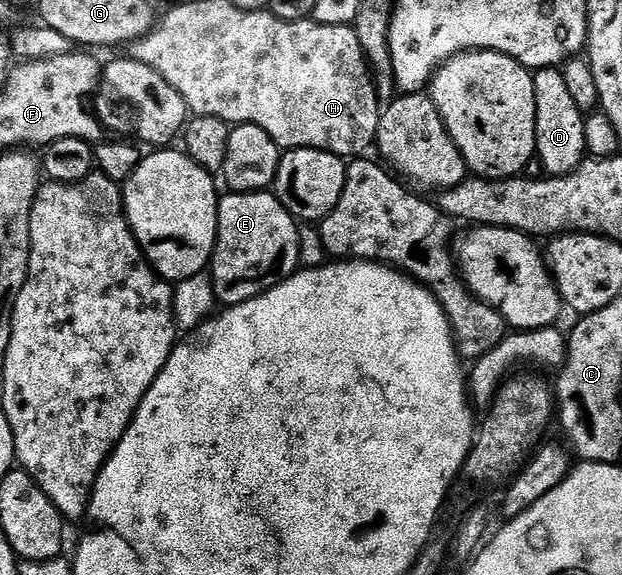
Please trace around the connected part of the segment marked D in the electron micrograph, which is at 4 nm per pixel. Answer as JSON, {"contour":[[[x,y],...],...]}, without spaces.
{"contour":[[[544,67],[534,72],[536,87],[536,151],[535,154],[540,161],[542,170],[548,176],[567,175],[571,171],[576,171],[580,163],[587,155],[585,145],[585,118],[584,112],[577,109],[573,102],[573,97],[569,89],[565,86],[565,77],[562,70],[553,67]]]}

